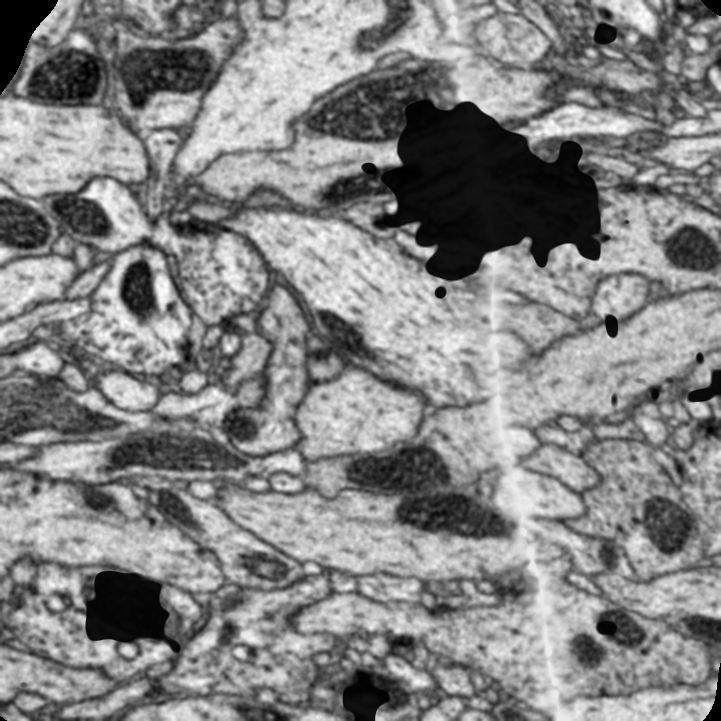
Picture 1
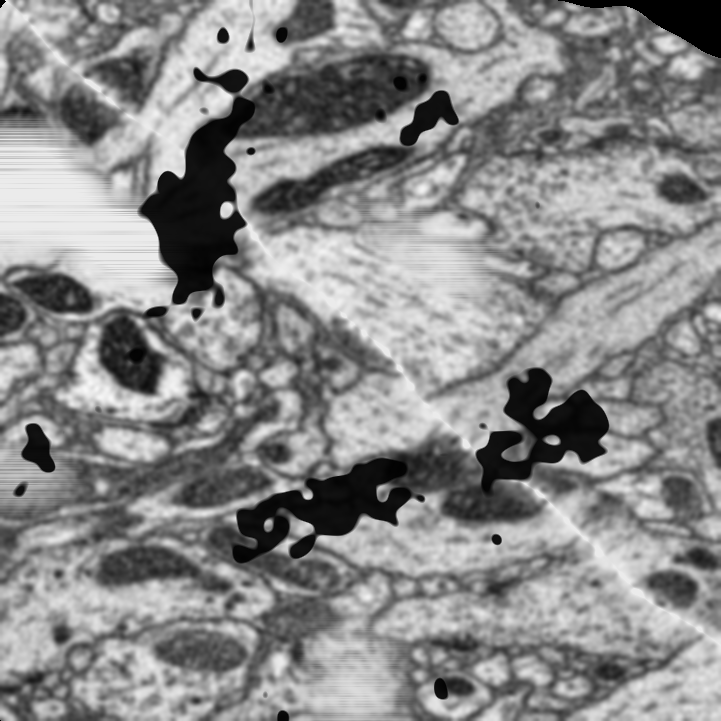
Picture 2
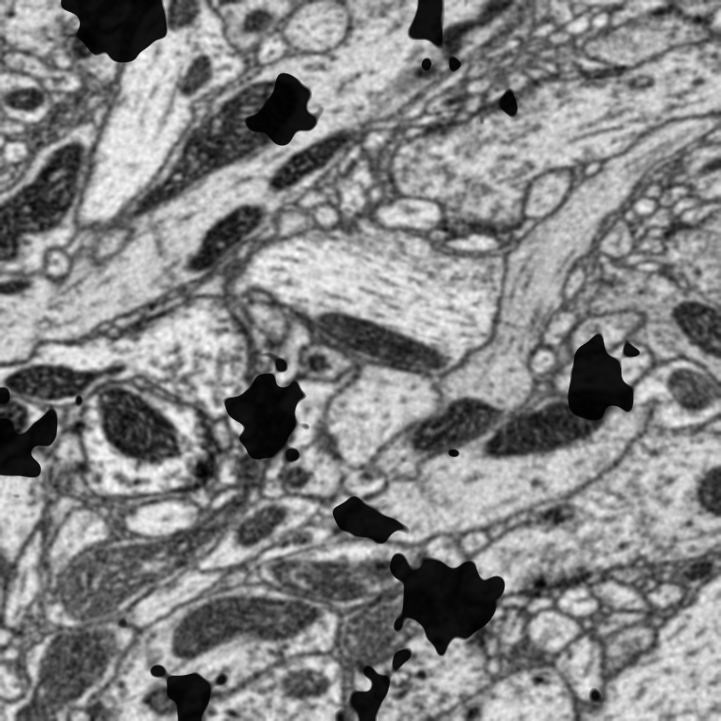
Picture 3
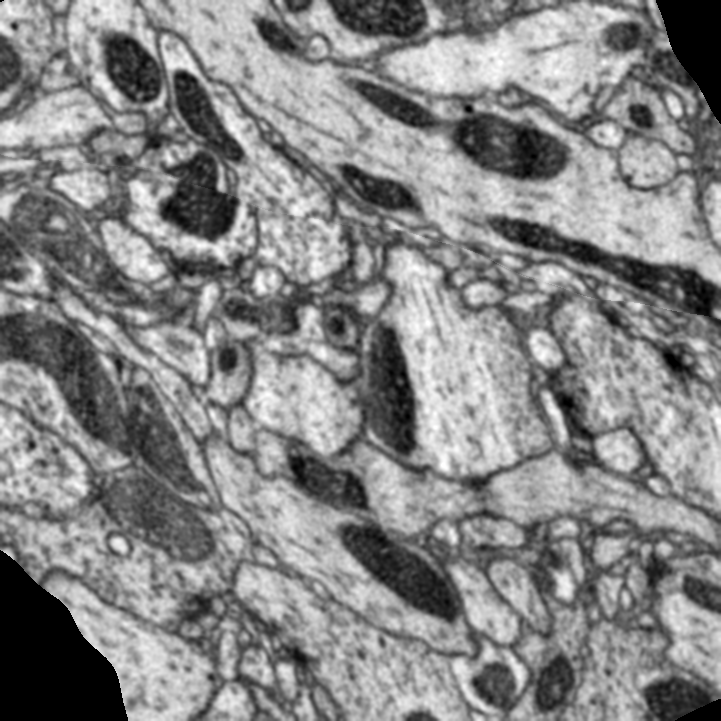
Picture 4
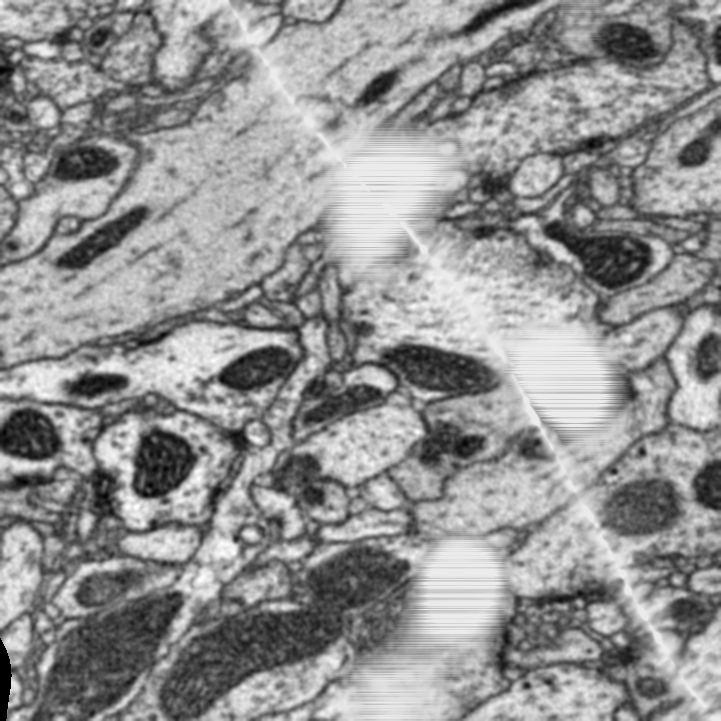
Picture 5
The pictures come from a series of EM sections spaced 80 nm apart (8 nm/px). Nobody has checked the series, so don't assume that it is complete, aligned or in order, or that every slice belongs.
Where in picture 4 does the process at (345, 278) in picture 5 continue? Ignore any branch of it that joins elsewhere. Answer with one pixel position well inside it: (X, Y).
(480, 294)

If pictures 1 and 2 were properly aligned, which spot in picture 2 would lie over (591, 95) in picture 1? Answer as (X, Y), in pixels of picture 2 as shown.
(543, 57)

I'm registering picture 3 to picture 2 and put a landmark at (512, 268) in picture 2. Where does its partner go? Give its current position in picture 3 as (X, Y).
(462, 247)

